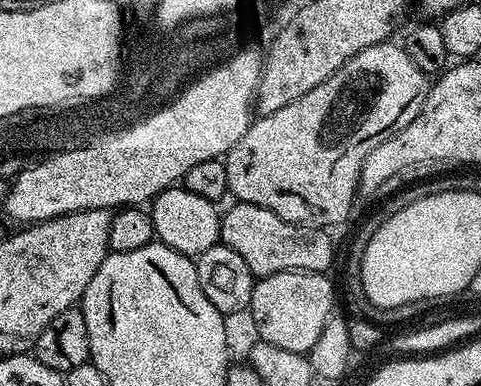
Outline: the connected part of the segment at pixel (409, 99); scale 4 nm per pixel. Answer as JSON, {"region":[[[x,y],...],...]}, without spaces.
{"region":[[[388,41],[373,45],[369,49],[361,49],[361,53],[357,53],[357,57],[345,61],[345,65],[341,65],[341,69],[337,69],[337,73],[333,73],[333,77],[321,81],[321,85],[317,85],[317,89],[309,89],[309,93],[305,93],[305,97],[297,97],[297,101],[289,101],[289,105],[277,109],[277,113],[259,115],[252,122],[245,137],[241,137],[241,141],[237,141],[237,145],[233,145],[233,149],[225,156],[225,173],[229,177],[228,192],[232,196],[235,195],[234,198],[238,202],[261,205],[290,223],[302,223],[305,227],[331,229],[334,223],[341,222],[350,213],[351,206],[355,203],[355,195],[357,196],[359,191],[361,165],[365,165],[365,157],[369,157],[369,153],[373,153],[373,149],[377,149],[377,145],[381,145],[381,141],[393,137],[398,131],[405,129],[405,125],[409,125],[409,121],[416,119],[425,105],[431,85],[432,80],[429,78],[428,72],[417,69],[417,65],[413,65],[413,57],[409,57],[407,50],[398,42]]]}

